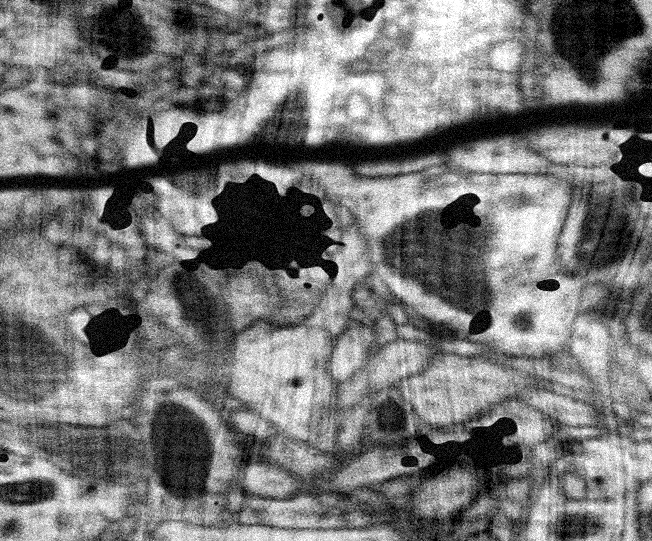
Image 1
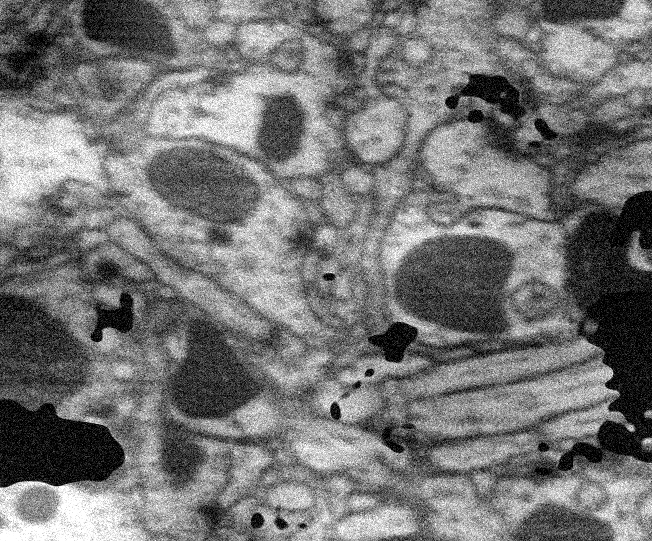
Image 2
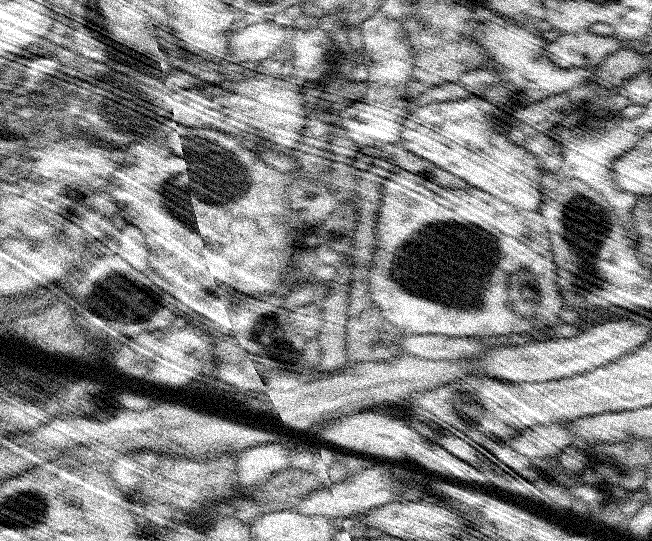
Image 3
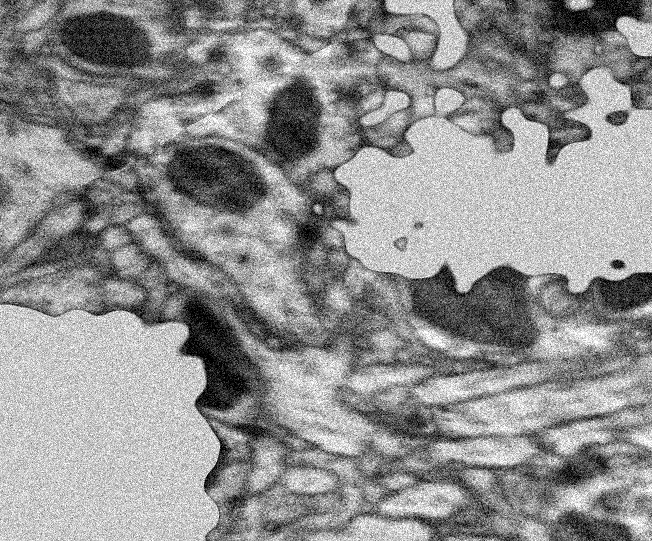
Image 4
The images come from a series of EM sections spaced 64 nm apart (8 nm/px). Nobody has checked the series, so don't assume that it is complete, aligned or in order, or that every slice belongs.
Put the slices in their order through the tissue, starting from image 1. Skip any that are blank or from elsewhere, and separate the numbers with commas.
1, 4, 2, 3

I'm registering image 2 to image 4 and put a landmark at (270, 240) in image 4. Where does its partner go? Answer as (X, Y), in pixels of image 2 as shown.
(263, 249)

